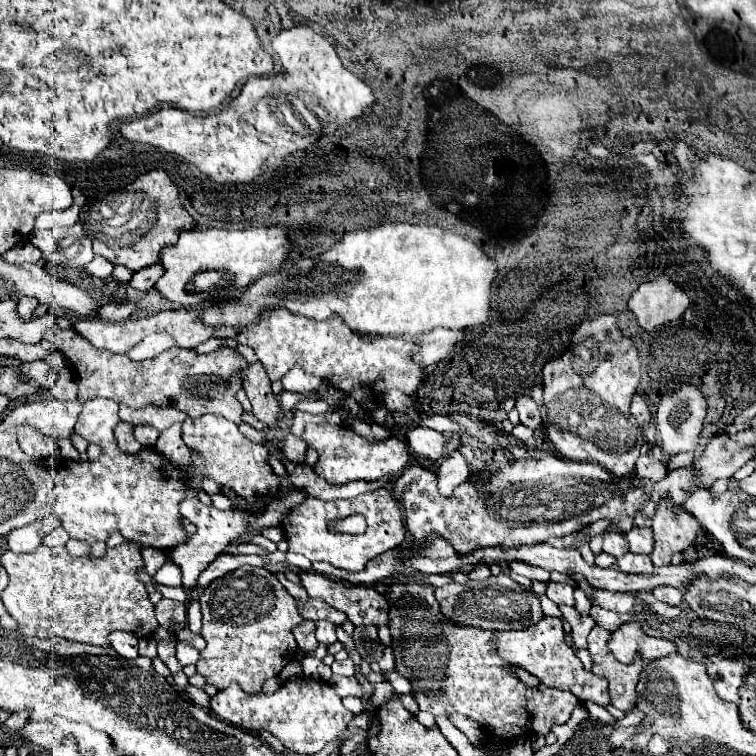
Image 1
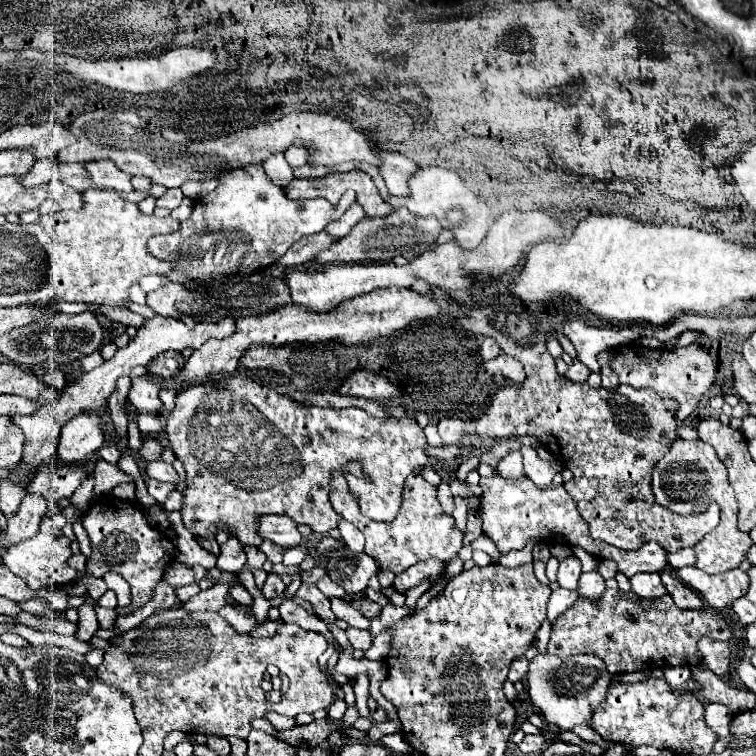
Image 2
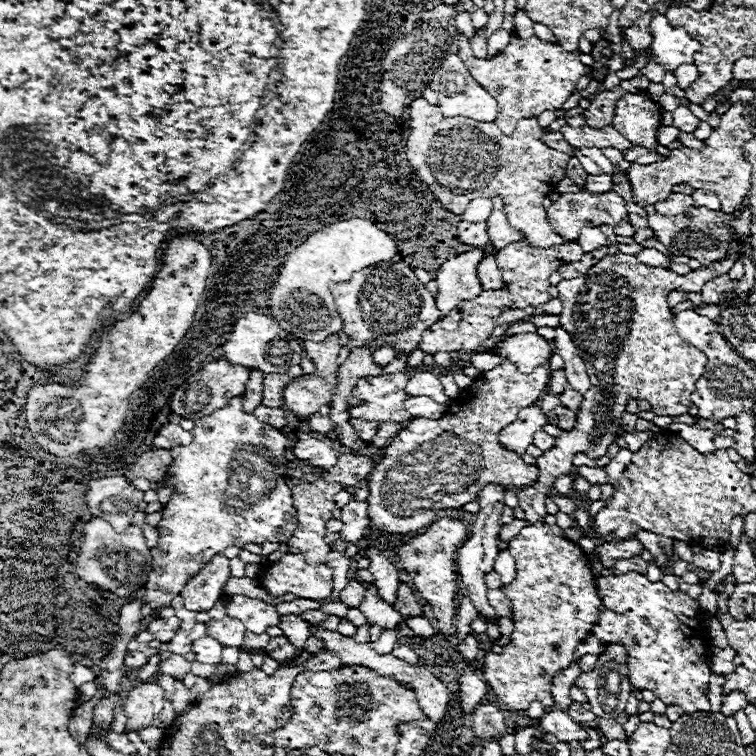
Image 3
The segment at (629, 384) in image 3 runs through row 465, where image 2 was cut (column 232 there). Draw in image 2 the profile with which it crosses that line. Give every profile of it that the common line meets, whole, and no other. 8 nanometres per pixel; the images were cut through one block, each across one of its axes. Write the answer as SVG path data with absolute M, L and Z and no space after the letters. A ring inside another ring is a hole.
M230 536L228 542L220 546L220 556L218 556L216 568L224 570L224 572L238 574L238 572L242 572L244 564L246 564L246 554L242 550L242 544L238 538Z

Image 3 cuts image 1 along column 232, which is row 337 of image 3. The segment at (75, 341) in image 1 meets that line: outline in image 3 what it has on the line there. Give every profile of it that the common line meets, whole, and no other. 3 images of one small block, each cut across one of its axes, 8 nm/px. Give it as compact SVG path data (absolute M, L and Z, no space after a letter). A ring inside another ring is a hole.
M382 262L352 274L348 282L330 282L330 292L334 294L338 314L344 322L344 332L348 334L348 348L372 346L372 350L382 344L392 344L396 356L400 352L412 352L422 340L422 332L444 316L434 304L432 294L416 278L414 268L404 262Z

